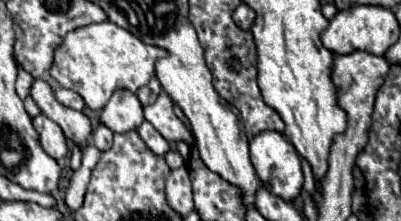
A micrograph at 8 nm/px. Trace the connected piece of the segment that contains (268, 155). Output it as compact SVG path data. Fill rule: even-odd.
M262 132L258 136L252 138L250 142L250 160L252 166L258 174L258 178L262 180L262 186L266 190L270 190L274 196L292 202L300 190L302 190L302 166L300 166L300 156L296 152L296 148L280 134L280 132Z

